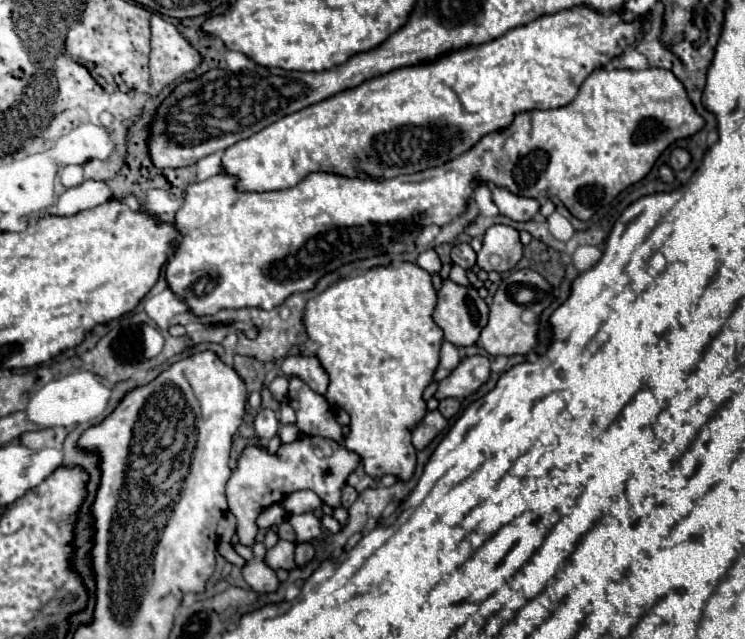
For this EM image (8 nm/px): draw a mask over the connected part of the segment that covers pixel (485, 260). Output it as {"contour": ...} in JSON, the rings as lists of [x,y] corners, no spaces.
{"contour":[[[495,224],[487,230],[483,248],[477,254],[477,266],[485,272],[509,272],[517,266],[523,256],[523,244],[519,240],[519,232],[511,226]]]}

